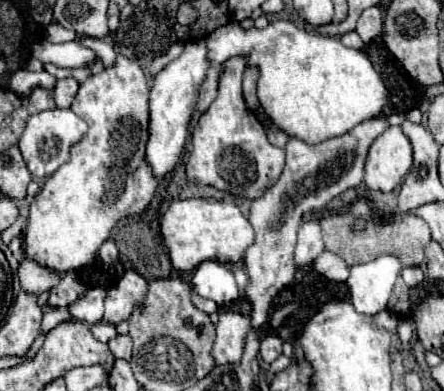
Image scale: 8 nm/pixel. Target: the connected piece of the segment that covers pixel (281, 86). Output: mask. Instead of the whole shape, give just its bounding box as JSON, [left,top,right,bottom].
[205,21,387,145]

